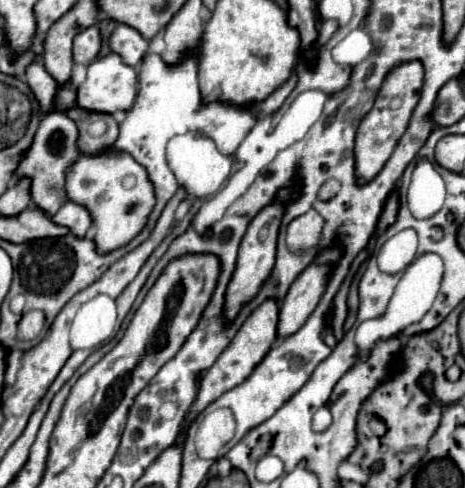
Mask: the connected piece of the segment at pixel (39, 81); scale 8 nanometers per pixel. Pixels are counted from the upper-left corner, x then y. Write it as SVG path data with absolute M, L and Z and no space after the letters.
M32 62L26 68L26 76L24 78L26 78L26 82L30 84L34 96L40 102L42 114L48 114L52 110L52 100L54 100L54 94L58 90L56 80L46 72L46 68L40 62Z

